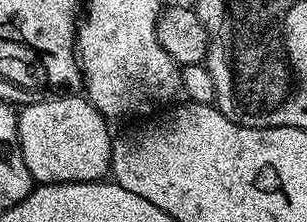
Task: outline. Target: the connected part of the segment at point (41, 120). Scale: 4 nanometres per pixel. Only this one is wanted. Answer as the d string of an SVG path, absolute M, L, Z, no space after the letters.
M63 93L28 104L24 111L18 112L19 144L36 184L94 183L110 172L113 134L107 128L108 120L86 97Z

